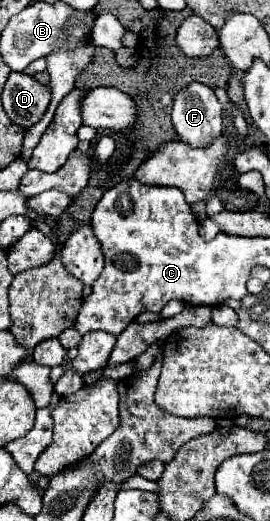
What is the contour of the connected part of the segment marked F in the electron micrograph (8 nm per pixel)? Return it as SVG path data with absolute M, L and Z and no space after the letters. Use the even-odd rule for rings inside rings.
M190 83L174 95L172 125L178 139L190 147L212 145L222 135L222 105L214 91L202 83Z

